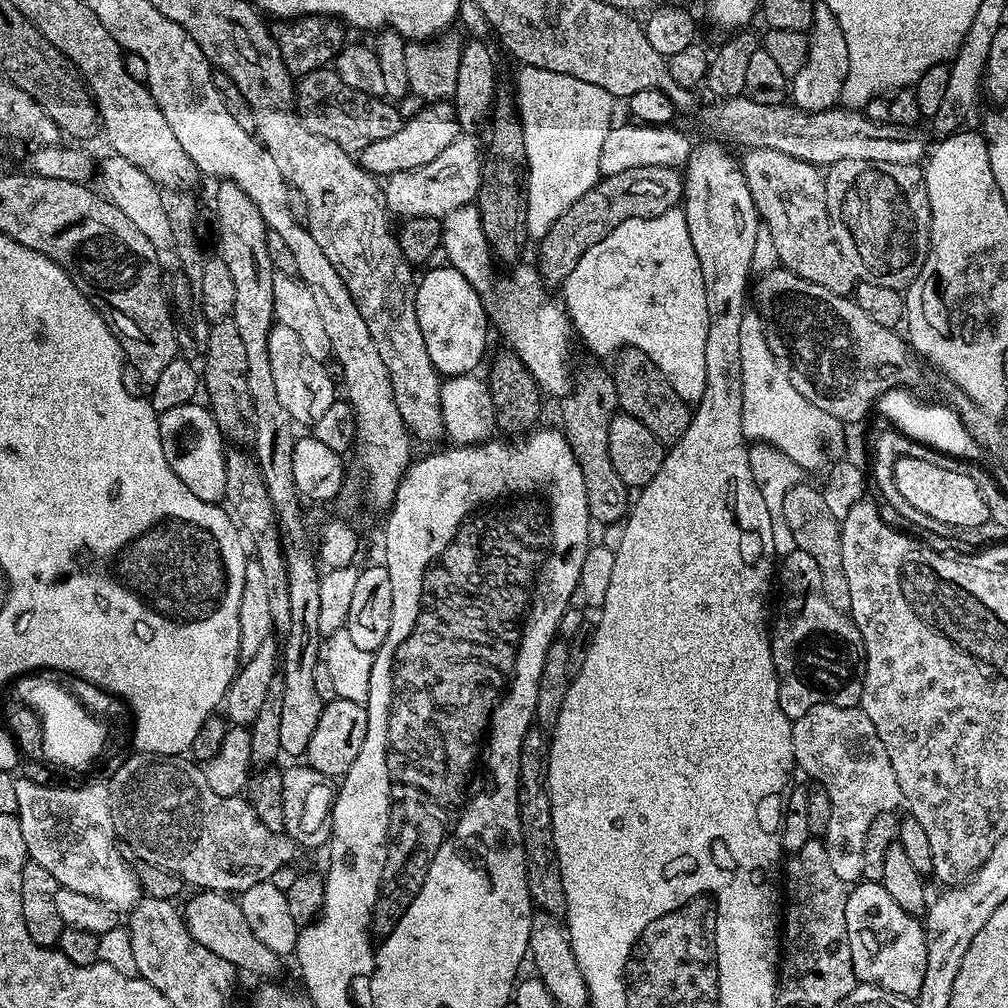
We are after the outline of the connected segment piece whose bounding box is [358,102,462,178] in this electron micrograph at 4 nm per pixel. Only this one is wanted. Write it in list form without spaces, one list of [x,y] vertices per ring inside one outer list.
[[[428,102],[420,113],[405,119],[400,125],[398,134],[390,134],[382,142],[370,142],[358,153],[358,163],[371,176],[387,178],[395,172],[409,172],[415,168],[426,166],[426,162],[434,162],[456,136],[461,135],[462,129],[456,121],[456,109],[448,102]]]

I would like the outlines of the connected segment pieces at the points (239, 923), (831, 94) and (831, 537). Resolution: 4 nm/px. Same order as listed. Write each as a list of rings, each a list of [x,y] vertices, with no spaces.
[[[197,891],[196,896],[188,900],[188,905],[183,905],[182,915],[184,925],[190,930],[190,934],[206,950],[218,954],[218,958],[226,958],[241,973],[249,972],[252,976],[264,976],[260,978],[272,978],[282,964],[281,957],[269,949],[265,943],[258,942],[257,935],[250,930],[249,923],[240,909],[239,903],[231,895],[223,892]]]
[[[820,2],[812,9],[812,26],[808,29],[808,57],[798,70],[798,74],[790,80],[790,100],[802,112],[824,112],[827,108],[837,107],[841,103],[840,95],[850,70],[850,50],[846,50],[846,34],[842,34],[842,26],[838,26],[838,18],[834,18],[831,10]]]
[[[801,482],[796,484],[786,494],[785,506],[786,524],[790,526],[790,531],[794,536],[797,548],[806,550],[810,558],[814,558],[814,563],[818,565],[818,571],[822,574],[822,590],[826,590],[826,602],[834,606],[834,610],[850,613],[850,586],[846,583],[846,573],[842,571],[842,542],[840,541],[840,521],[830,514],[829,507],[826,506],[825,499],[819,487]]]

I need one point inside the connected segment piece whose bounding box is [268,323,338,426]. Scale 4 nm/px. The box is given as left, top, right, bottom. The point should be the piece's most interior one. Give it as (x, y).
(305, 389)

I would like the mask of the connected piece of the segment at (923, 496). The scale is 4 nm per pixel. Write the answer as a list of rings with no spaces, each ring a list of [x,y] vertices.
[[[902,457],[893,468],[892,479],[897,484],[901,501],[905,500],[914,511],[940,524],[949,524],[952,528],[976,528],[979,524],[989,523],[986,498],[980,493],[975,480],[965,474],[954,474],[931,462]]]

